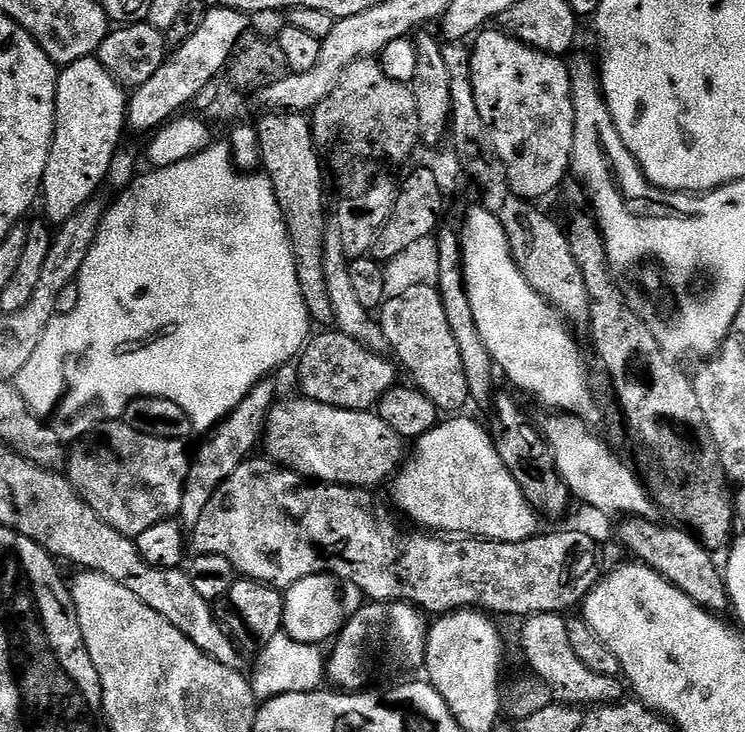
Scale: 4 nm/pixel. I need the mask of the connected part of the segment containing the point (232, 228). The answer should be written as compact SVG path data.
M213 142L200 153L178 161L176 165L148 170L145 176L137 175L132 185L115 199L112 208L110 204L105 211L100 229L96 231L94 246L90 246L90 254L86 254L86 262L82 262L78 277L78 306L65 316L57 315L52 319L46 334L42 334L42 342L38 342L38 350L34 350L34 358L30 358L30 362L26 362L26 366L14 378L15 386L35 412L55 421L56 432L66 442L75 442L88 435L89 426L119 421L126 406L130 406L130 402L134 402L139 396L157 396L170 398L170 402L178 402L178 406L182 406L182 410L190 414L193 433L207 434L214 425L235 410L238 402L242 402L242 398L250 394L259 380L269 379L275 368L280 368L291 360L293 363L310 339L308 307L298 286L294 250L288 237L286 222L282 218L282 210L278 206L278 198L274 194L274 186L268 181L267 175L245 174L237 168L232 162L232 150L227 143Z

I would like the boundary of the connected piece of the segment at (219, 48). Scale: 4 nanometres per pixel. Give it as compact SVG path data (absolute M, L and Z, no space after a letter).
M208 8L206 18L202 22L202 26L198 26L197 32L191 38L186 38L186 42L179 45L169 55L158 70L158 74L154 74L154 78L150 78L150 82L146 82L141 88L137 88L131 93L128 102L128 124L131 131L133 128L136 132L151 133L160 128L161 125L168 123L177 114L183 113L187 109L184 108L187 104L191 105L195 102L198 96L202 94L203 88L213 83L219 72L221 75L227 69L228 59L232 57L232 51L238 42L238 38L242 38L242 34L249 31L248 20L249 17L245 13L233 8Z

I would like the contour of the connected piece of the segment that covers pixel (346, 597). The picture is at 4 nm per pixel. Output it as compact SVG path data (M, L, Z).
M336 576L302 578L302 582L294 582L294 586L284 592L283 631L300 643L320 646L323 640L331 641L361 607L362 593L350 582Z

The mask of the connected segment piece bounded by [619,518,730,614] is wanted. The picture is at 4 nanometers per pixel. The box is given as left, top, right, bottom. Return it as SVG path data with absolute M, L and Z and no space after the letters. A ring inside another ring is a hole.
M628 518L621 524L624 525L620 528L619 543L625 549L628 547L639 563L646 568L653 568L663 580L670 581L678 590L682 590L682 594L689 596L699 608L705 608L713 614L729 611L728 587L721 565L716 565L716 560L712 557L715 555L695 535L676 526L659 528L656 520Z

